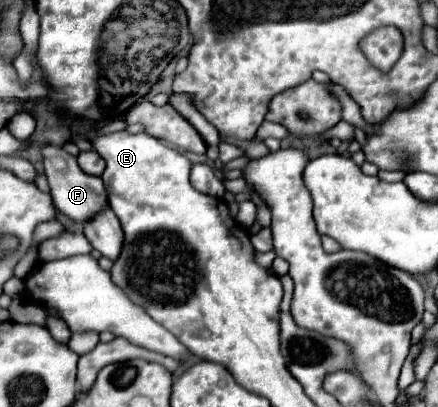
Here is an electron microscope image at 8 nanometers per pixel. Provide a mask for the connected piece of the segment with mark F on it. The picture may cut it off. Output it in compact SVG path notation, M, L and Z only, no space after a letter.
M42 144L42 164L44 164L44 174L50 184L50 194L54 200L54 206L70 216L72 220L78 222L88 222L96 210L106 206L106 190L102 184L100 176L88 176L86 172L80 170L76 156L70 156L62 146L52 146L52 144Z

